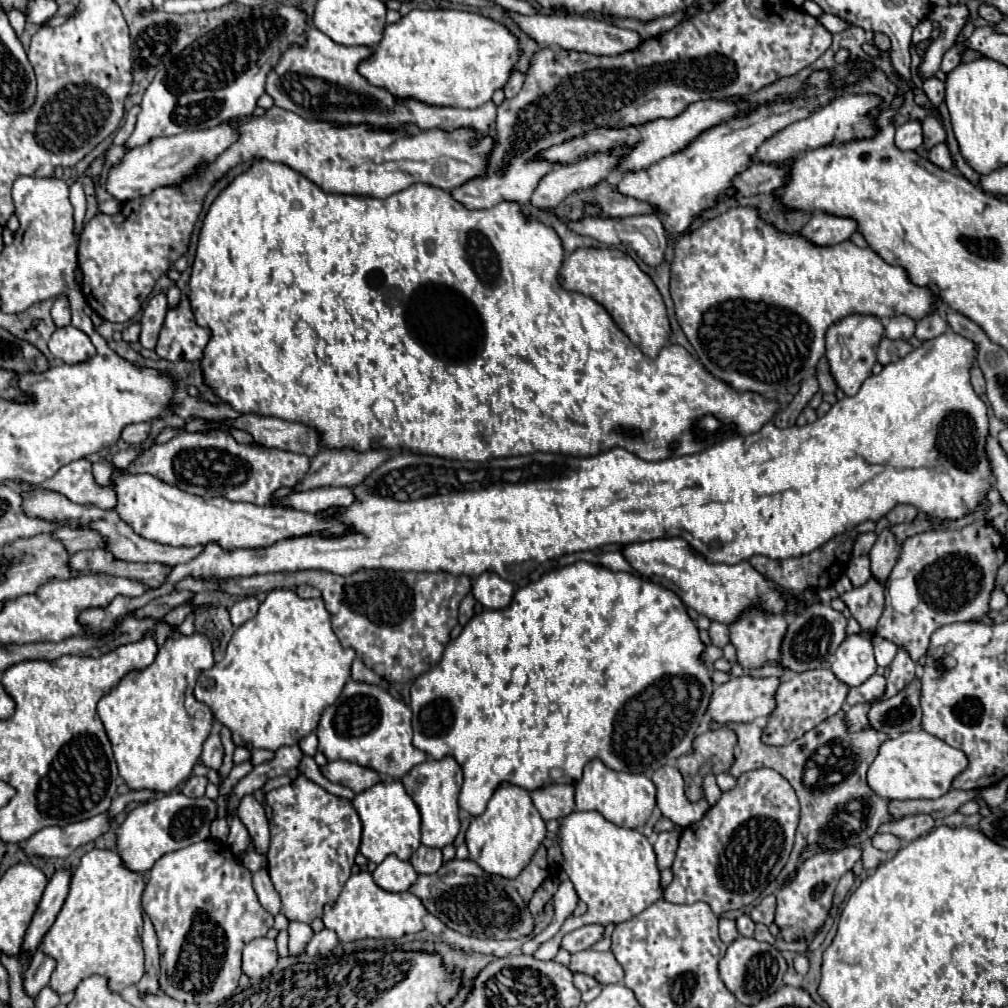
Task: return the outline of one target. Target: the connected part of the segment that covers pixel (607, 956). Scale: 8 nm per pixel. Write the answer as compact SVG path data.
M585 949L585 951L573 953L569 969L573 973L591 975L601 985L623 981L623 969L621 969L621 965L617 963L617 959L613 957L611 951L599 953L595 949Z

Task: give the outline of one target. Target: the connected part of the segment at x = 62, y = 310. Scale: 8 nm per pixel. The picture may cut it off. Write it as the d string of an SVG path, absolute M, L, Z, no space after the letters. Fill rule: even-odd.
M59 295L53 309L51 309L51 315L53 315L53 321L57 327L65 327L71 323L71 309L69 309L69 301L67 301L67 295Z

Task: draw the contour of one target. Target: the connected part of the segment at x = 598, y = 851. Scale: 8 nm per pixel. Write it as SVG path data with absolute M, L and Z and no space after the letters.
M575 811L569 817L561 819L559 845L563 849L563 859L565 859L563 869L573 881L579 899L587 905L587 913L581 917L567 919L561 931L553 939L537 947L533 957L543 961L549 961L557 955L561 937L565 933L591 923L597 925L623 923L639 915L643 909L647 909L651 903L663 897L661 871L657 867L655 849L647 841L647 837L637 829L617 827L597 811L587 811L587 813Z

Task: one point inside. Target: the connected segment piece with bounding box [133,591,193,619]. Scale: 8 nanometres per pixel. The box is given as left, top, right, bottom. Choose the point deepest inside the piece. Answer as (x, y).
(157, 608)

